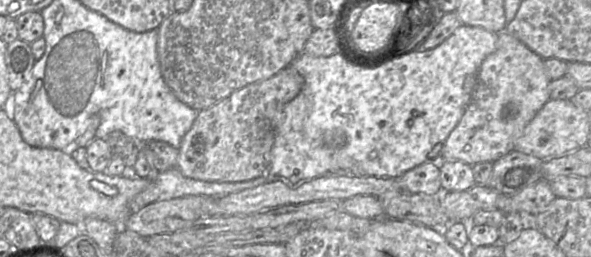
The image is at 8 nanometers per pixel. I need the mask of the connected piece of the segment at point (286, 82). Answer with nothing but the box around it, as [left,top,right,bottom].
[141,66,303,182]

